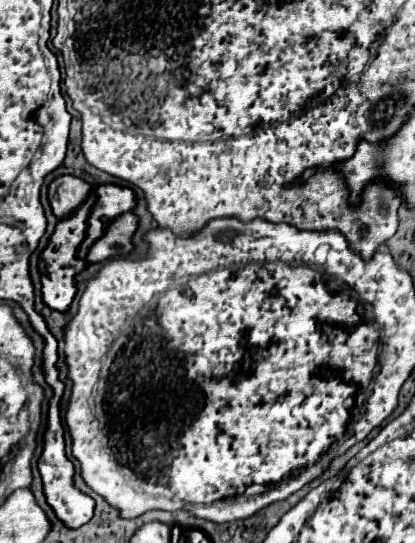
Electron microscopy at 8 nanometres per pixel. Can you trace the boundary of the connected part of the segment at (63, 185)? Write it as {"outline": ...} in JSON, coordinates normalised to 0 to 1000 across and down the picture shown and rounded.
{"outline":[[[142,324],[118,339],[118,372],[128,394],[142,405],[157,405],[186,390],[186,383],[214,365],[219,339],[181,324]]]}

